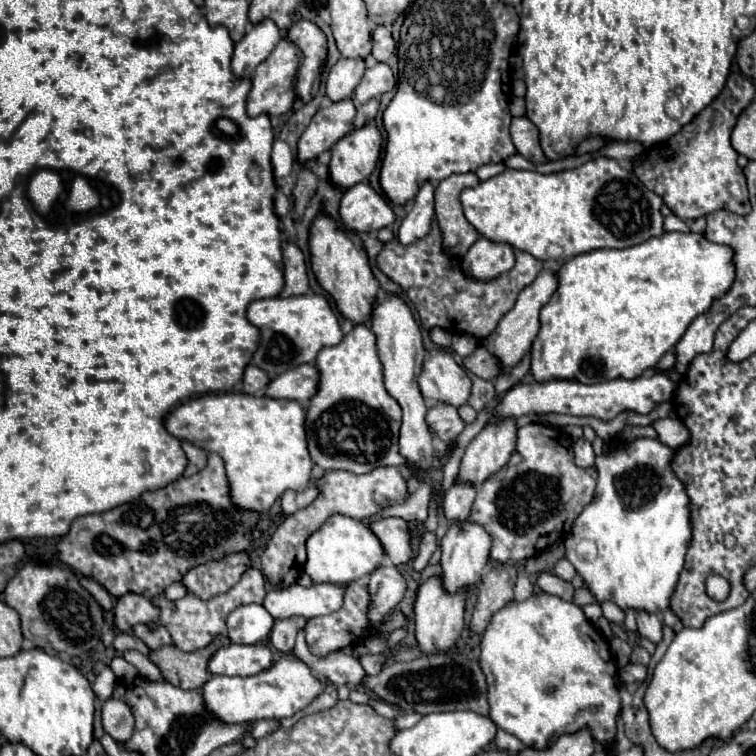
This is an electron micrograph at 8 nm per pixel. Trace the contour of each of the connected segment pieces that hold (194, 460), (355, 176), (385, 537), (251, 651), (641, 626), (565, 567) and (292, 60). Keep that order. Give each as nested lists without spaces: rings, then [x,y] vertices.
[[[182,441],[182,449],[186,451],[186,457],[188,457],[188,467],[184,471],[186,477],[190,475],[196,475],[198,471],[202,471],[206,467],[206,459],[208,459],[208,453],[196,445],[192,445],[190,441]]]
[[[374,123],[354,129],[332,147],[330,177],[340,189],[348,189],[370,177],[380,159],[382,135]]]
[[[388,517],[376,523],[370,523],[370,527],[372,531],[376,531],[376,537],[380,539],[380,543],[384,543],[384,551],[394,565],[404,567],[414,557],[412,533],[404,519]]]
[[[228,645],[216,651],[216,655],[210,659],[208,669],[214,675],[236,675],[236,677],[248,677],[258,675],[266,669],[270,669],[274,663],[272,651],[262,645]]]
[[[638,611],[636,613],[636,623],[638,623],[638,633],[642,637],[648,637],[654,643],[658,643],[662,639],[662,621],[654,613]]]
[[[560,559],[554,567],[554,573],[564,581],[572,581],[576,577],[576,569],[572,567],[572,563],[568,559]]]
[[[282,35],[280,43],[274,47],[272,55],[260,63],[252,77],[252,91],[248,93],[248,115],[256,117],[262,113],[268,115],[282,115],[292,109],[294,103],[294,85],[296,85],[296,73],[300,65],[300,49],[288,41],[286,35]]]

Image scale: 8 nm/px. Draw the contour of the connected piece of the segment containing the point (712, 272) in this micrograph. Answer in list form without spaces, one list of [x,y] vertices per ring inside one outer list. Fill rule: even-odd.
[[[664,233],[660,237],[652,237],[640,245],[628,247],[628,249],[596,249],[590,253],[582,253],[566,261],[560,271],[558,271],[558,291],[552,295],[552,299],[542,307],[540,311],[540,333],[532,343],[532,375],[538,383],[550,381],[550,379],[570,379],[586,385],[596,385],[612,379],[636,379],[640,377],[646,369],[656,367],[660,357],[668,353],[684,335],[688,325],[702,313],[706,313],[712,307],[712,301],[720,299],[726,295],[726,291],[732,287],[736,277],[736,267],[734,267],[734,249],[728,245],[718,245],[710,243],[704,235],[698,233]]]

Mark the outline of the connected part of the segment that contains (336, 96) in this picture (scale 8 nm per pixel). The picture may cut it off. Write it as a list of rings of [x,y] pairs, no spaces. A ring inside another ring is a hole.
[[[340,57],[338,63],[328,73],[326,95],[332,101],[340,101],[340,99],[352,97],[356,85],[360,83],[360,79],[364,75],[364,69],[366,69],[364,67],[364,59],[360,59],[360,57],[356,57],[356,59]]]

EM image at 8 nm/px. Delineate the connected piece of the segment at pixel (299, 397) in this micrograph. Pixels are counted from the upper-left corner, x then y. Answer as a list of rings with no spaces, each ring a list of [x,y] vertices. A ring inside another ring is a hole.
[[[304,363],[300,367],[294,367],[292,371],[274,377],[266,389],[266,395],[274,399],[294,399],[302,405],[308,405],[318,391],[318,379],[320,373],[316,365]]]

